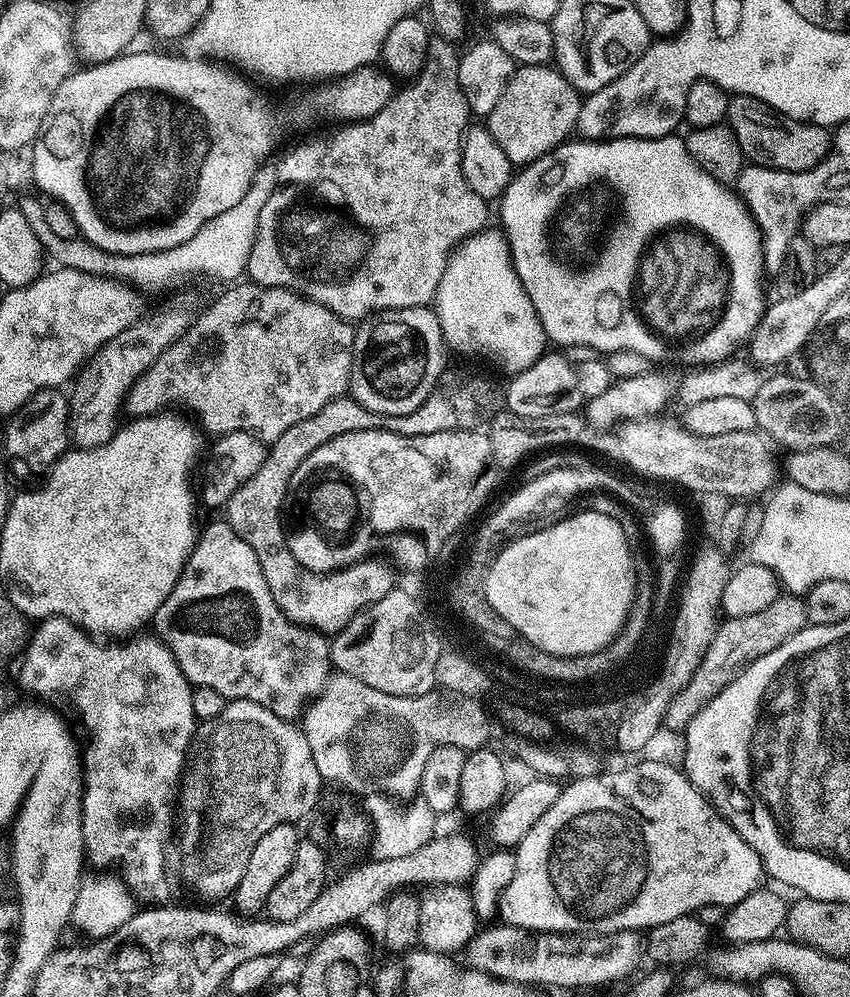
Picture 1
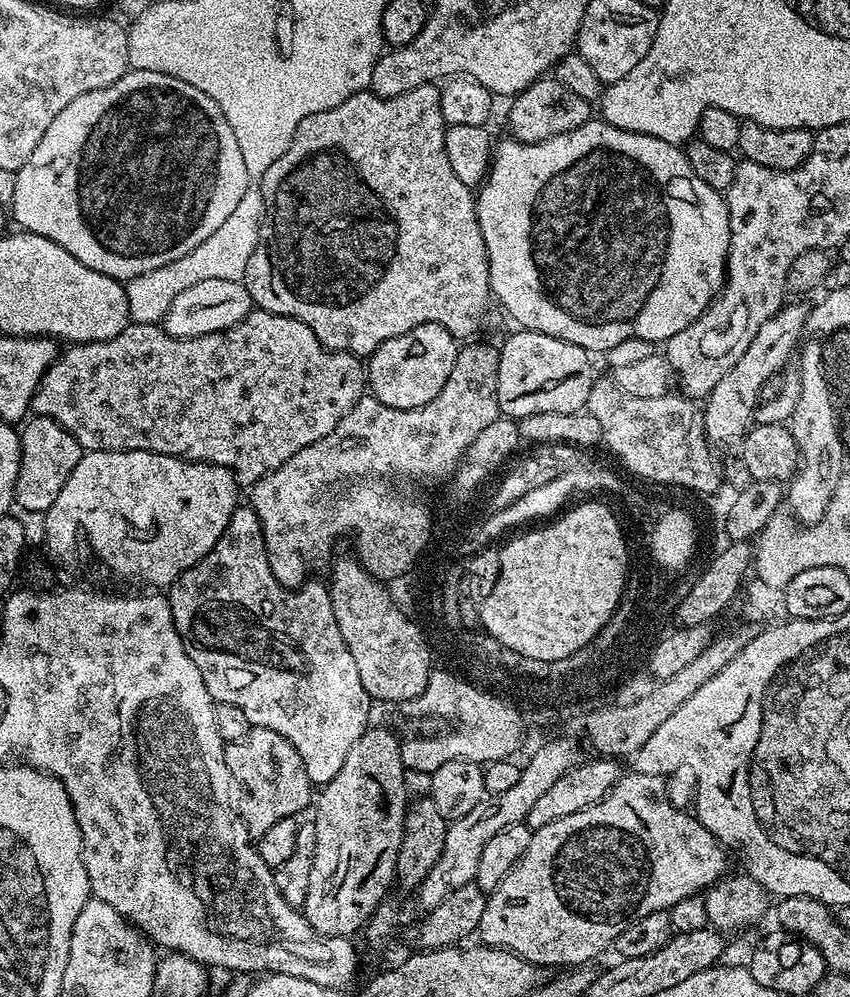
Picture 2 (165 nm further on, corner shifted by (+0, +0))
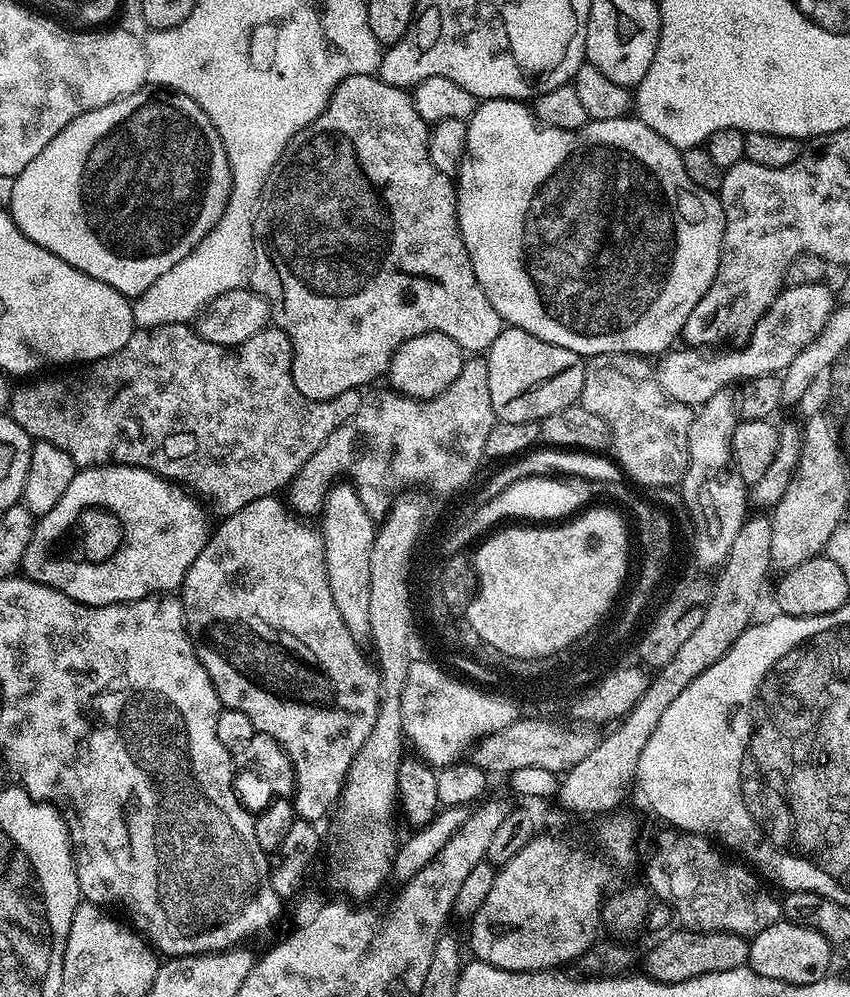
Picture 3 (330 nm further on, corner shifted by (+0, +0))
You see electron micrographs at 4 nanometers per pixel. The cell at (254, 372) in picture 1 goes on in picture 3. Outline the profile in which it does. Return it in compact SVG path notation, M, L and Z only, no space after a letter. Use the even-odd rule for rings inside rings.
M188 324L136 328L130 342L126 342L122 350L118 350L113 356L93 360L85 368L88 368L85 372L72 372L69 376L48 374L43 378L21 383L24 384L21 388L13 387L8 397L7 415L11 416L14 422L18 422L18 426L22 426L22 430L26 430L26 434L31 436L33 441L50 442L58 446L58 450L66 450L66 454L70 454L70 458L76 463L77 469L98 468L106 464L125 464L131 468L145 468L156 473L157 476L163 476L165 480L173 481L199 494L207 501L210 508L212 503L213 510L221 512L219 515L224 518L232 516L258 498L277 495L281 491L279 488L287 489L292 480L304 469L308 459L326 442L326 438L330 438L334 430L338 430L350 417L358 414L358 406L362 399L361 393L354 388L338 394L333 400L311 400L303 396L298 386L294 386L292 377L292 343L288 335L275 326L266 327L246 342L235 346L215 344L205 340L195 327Z

